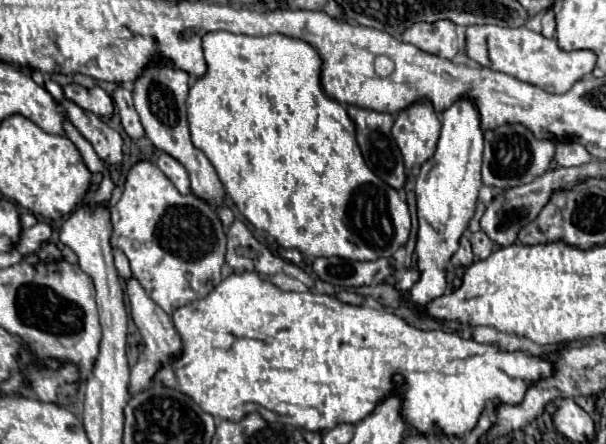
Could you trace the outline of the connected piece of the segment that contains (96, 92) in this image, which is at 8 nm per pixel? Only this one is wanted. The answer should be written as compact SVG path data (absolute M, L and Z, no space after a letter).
M68 84L68 86L62 86L64 90L64 98L78 104L80 108L84 110L90 110L98 116L112 116L112 100L110 96L100 88L100 86L94 86L94 88L82 88L80 84Z

